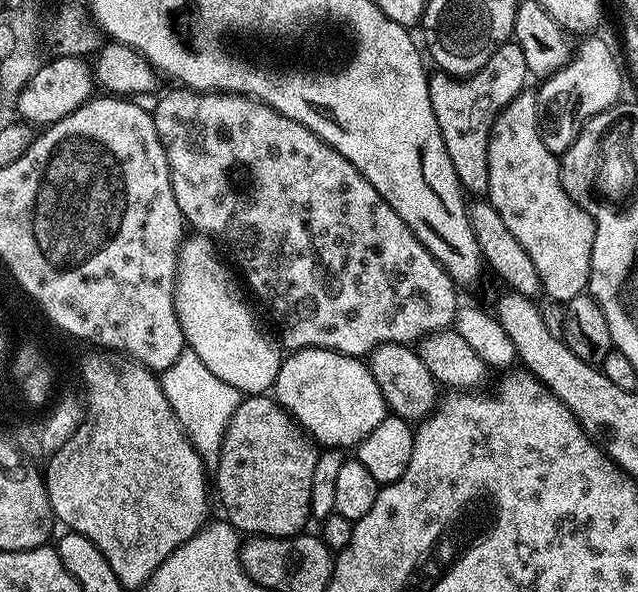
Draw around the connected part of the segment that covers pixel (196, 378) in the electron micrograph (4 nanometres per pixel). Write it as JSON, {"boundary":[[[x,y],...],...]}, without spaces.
{"boundary":[[[187,348],[182,352],[182,356],[178,356],[178,360],[174,360],[174,364],[170,364],[170,368],[166,368],[159,375],[159,379],[174,416],[182,424],[184,433],[196,451],[205,459],[215,459],[220,453],[224,437],[228,435],[230,420],[240,407],[240,391],[226,384],[226,380],[218,380],[218,376],[202,362],[201,357]]]}

